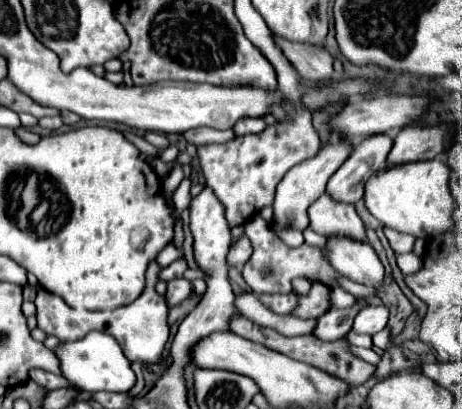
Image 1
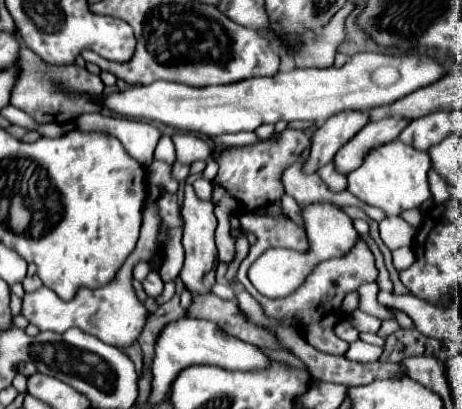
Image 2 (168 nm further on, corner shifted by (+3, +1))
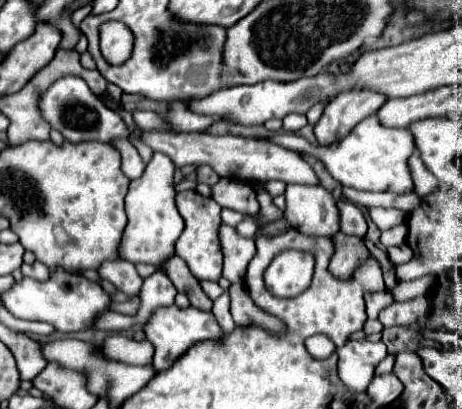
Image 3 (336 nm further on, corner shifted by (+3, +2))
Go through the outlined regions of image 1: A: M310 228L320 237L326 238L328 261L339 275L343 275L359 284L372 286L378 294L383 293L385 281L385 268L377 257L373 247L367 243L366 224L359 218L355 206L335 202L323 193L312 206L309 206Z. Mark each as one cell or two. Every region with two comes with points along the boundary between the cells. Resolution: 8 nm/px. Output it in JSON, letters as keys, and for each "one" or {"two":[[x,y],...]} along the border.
{"A":{"two":[[326,238],[333,236],[347,237],[350,240],[366,243]]}}

